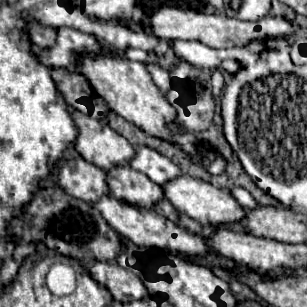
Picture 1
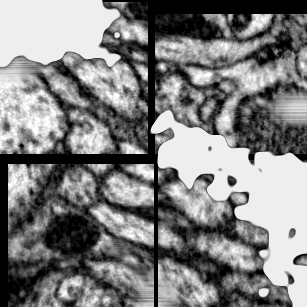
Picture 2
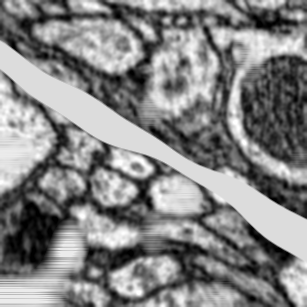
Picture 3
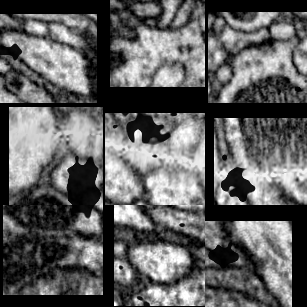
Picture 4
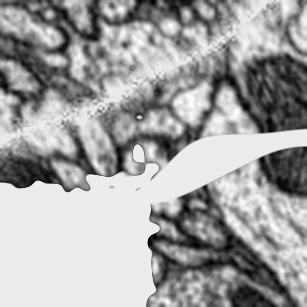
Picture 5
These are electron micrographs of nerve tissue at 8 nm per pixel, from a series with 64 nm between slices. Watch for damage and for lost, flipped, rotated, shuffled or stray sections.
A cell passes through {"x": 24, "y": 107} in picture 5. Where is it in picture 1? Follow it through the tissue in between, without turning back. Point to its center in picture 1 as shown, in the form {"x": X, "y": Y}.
{"x": 99, "y": 143}

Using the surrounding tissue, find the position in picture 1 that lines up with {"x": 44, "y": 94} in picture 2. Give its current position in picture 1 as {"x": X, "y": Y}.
{"x": 48, "y": 98}

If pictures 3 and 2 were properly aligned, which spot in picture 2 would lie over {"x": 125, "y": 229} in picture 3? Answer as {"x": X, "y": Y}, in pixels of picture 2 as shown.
{"x": 143, "y": 225}

